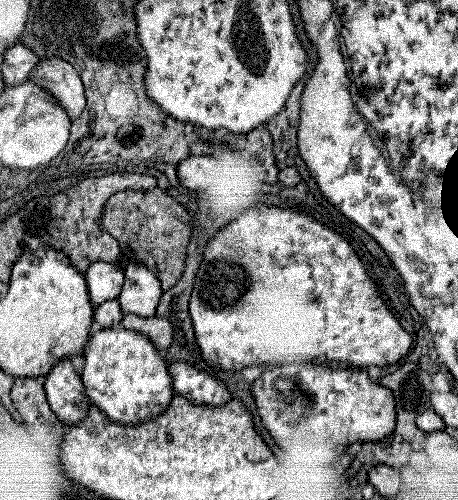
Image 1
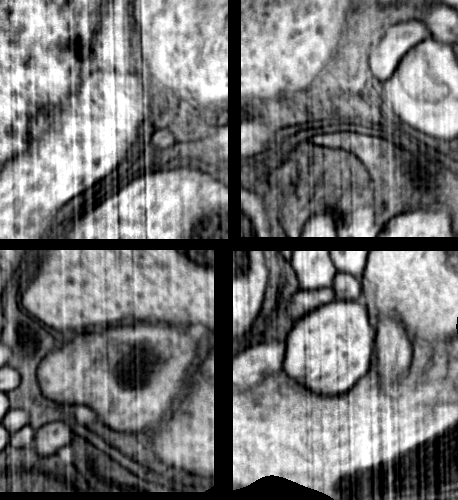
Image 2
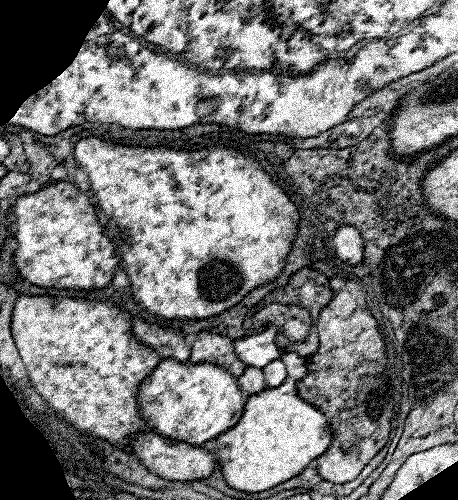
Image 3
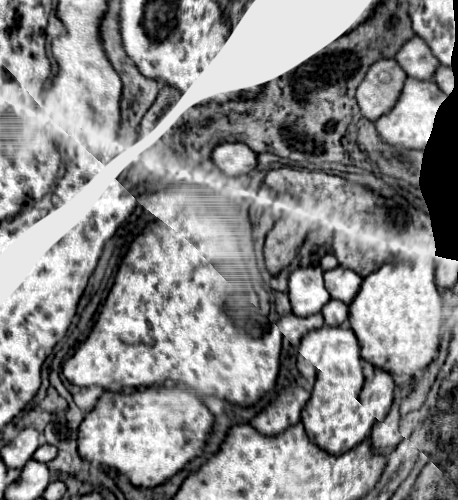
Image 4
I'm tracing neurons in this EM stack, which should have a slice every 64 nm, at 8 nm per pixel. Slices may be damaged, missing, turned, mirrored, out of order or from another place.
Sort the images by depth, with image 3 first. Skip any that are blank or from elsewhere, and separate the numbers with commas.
3, 4, 1, 2

